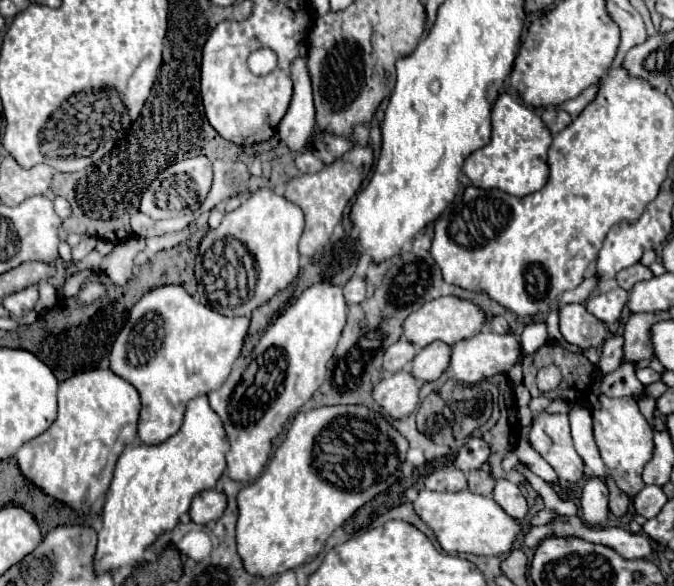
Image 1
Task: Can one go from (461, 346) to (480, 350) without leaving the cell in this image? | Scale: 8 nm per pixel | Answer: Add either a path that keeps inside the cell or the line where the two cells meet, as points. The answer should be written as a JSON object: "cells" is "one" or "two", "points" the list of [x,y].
{"cells":"one","points":[[466,356]]}

